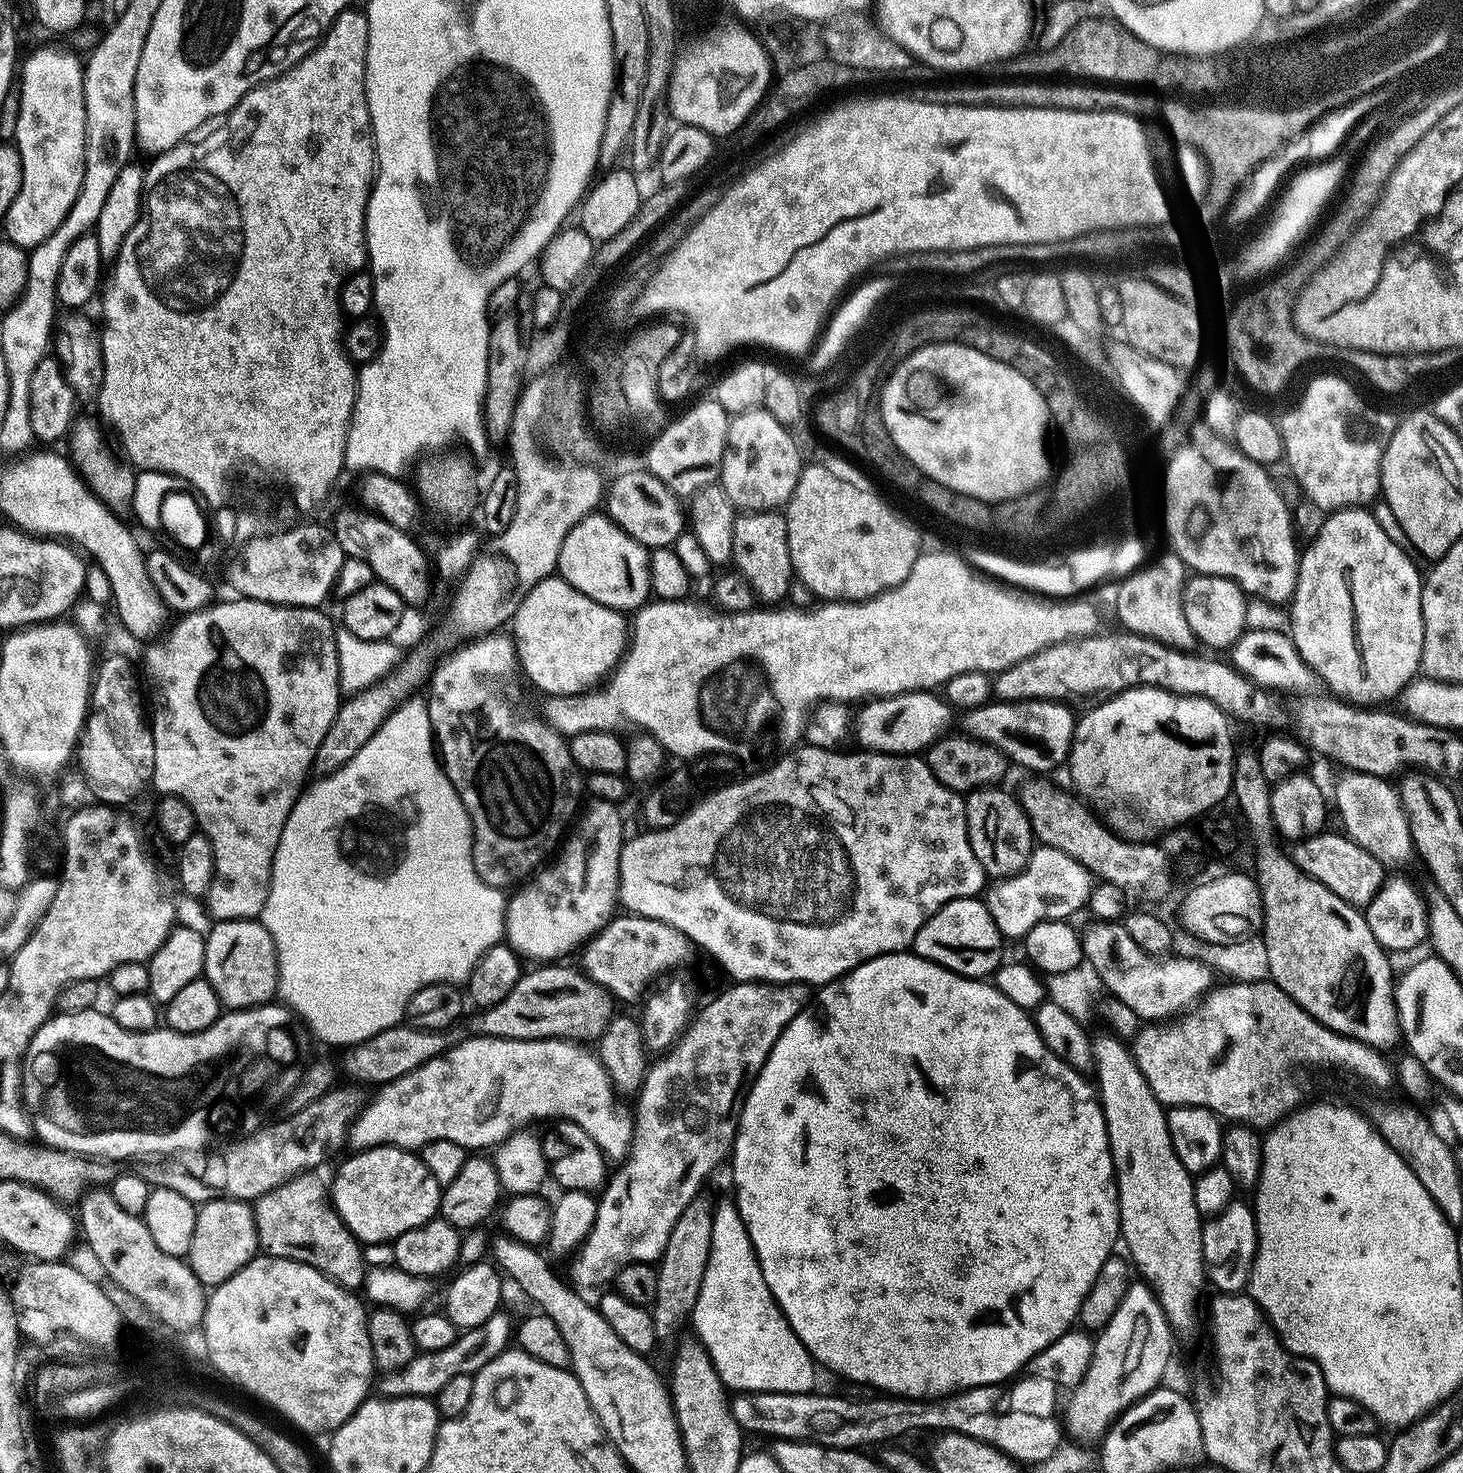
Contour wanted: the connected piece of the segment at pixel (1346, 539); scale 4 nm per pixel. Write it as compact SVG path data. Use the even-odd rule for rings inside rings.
M1367 507L1341 508L1331 514L1323 517L1324 525L1316 532L1316 537L1312 540L1312 545L1303 549L1300 558L1299 582L1296 584L1296 592L1290 601L1292 608L1292 628L1290 635L1298 654L1314 670L1314 674L1329 688L1329 693L1338 697L1341 701L1347 702L1353 706L1384 706L1387 700L1395 701L1400 693L1404 691L1409 682L1417 679L1421 671L1420 659L1422 658L1422 572L1416 569L1416 564L1411 560L1405 549L1398 546L1378 526L1378 522L1372 516Z

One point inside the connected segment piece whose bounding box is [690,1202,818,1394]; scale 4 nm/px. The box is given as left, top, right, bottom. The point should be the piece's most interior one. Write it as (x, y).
(751, 1343)

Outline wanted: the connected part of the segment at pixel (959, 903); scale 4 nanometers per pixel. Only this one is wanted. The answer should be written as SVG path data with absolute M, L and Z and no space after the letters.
M967 896L942 906L930 917L918 930L911 951L963 976L988 978L1005 959L1004 944L1005 937L1000 935L987 904L983 899Z

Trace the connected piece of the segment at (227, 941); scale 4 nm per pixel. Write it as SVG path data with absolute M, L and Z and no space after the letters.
M259 919L254 920L217 920L211 925L212 929L207 929L204 945L206 946L206 958L204 959L203 979L210 982L210 986L214 986L214 994L218 994L221 1005L225 1009L235 1010L238 1008L257 1008L260 1004L269 1003L277 995L276 983L278 982L278 962L276 961L276 951L274 950L274 942L270 938L270 934L264 929L264 925Z

